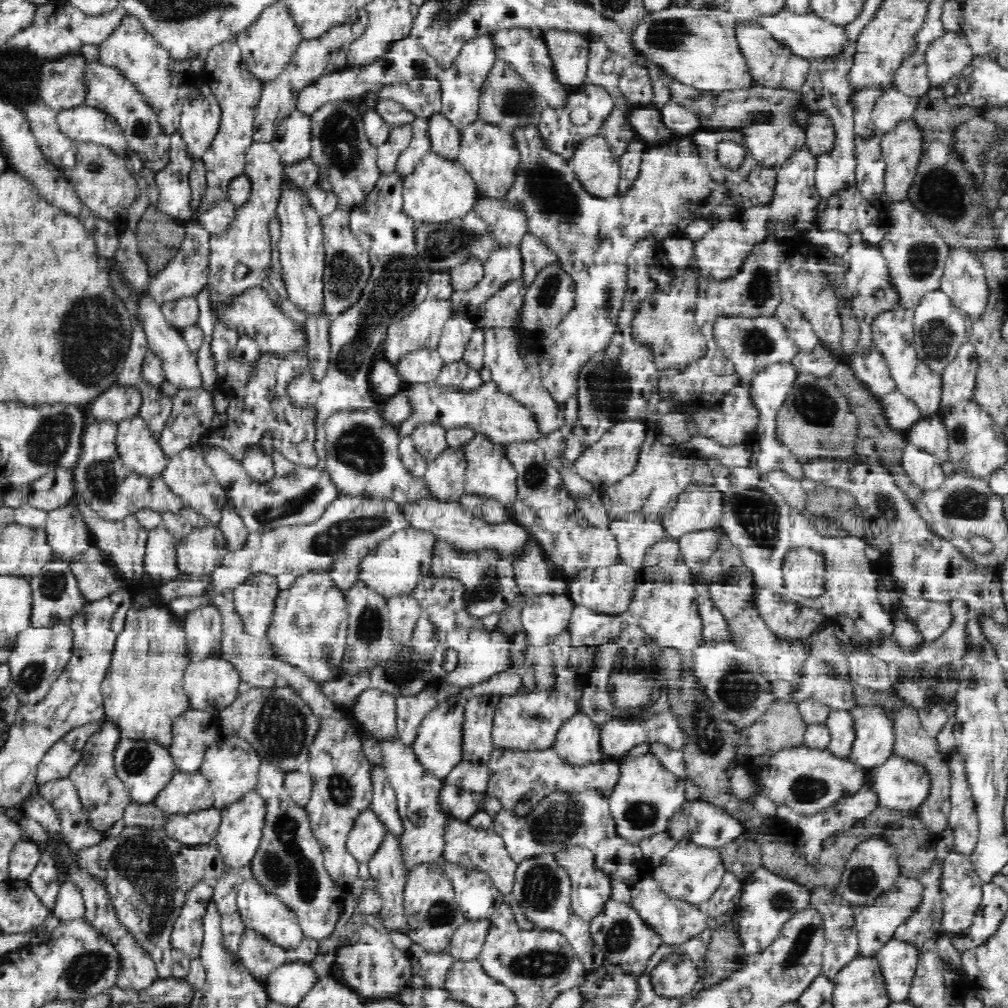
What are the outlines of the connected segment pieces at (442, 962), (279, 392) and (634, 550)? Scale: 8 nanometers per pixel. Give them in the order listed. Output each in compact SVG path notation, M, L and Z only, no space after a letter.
M413 942L407 950L413 972L424 979L424 985L430 989L445 989L447 970L455 961L447 951L426 951L422 945Z
M296 349L287 353L278 351L262 352L254 363L244 386L229 392L230 400L227 410L216 416L214 425L208 430L192 449L200 451L206 443L214 443L216 447L228 451L238 462L243 450L254 443L263 442L262 434L270 432L270 442L276 451L300 466L308 468L323 467L324 460L316 453L316 426L318 425L318 409L316 405L298 405L290 393L288 386L300 376L314 377L308 359L307 349Z
M632 514L632 520L608 520L607 528L618 542L619 562L638 569L642 566L646 550L650 546L669 543L664 528L660 527L660 517L642 518Z

